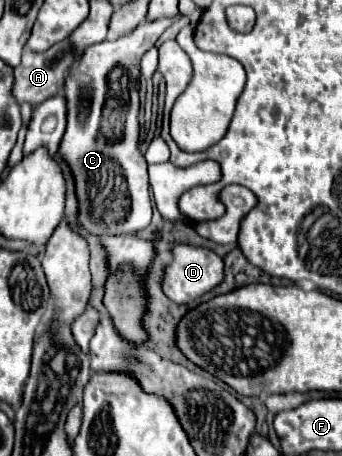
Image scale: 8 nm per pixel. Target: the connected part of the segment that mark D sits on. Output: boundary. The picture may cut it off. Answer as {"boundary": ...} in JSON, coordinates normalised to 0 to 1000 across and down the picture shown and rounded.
{"boundary":[[[518,537],[506,546],[506,577],[482,586],[477,638],[518,669],[558,664],[558,660],[594,651],[599,643],[611,643],[623,629],[635,629],[658,612],[652,581],[658,581],[652,568],[635,555],[623,555],[617,546],[558,542],[558,537]]]}

